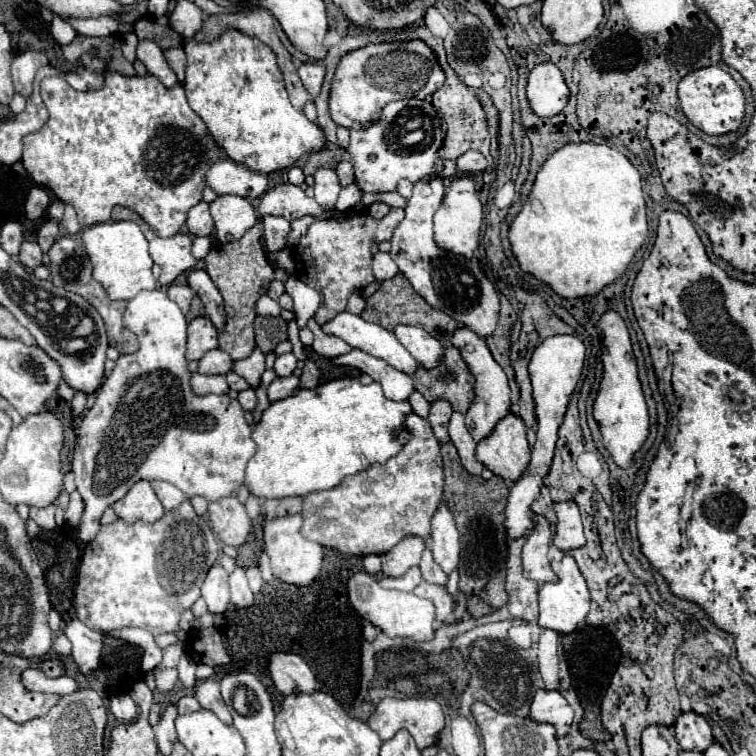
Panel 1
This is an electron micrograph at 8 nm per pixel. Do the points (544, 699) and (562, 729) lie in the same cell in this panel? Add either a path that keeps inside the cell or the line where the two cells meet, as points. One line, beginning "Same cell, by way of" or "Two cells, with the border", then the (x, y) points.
Same cell, by way of (555, 707)

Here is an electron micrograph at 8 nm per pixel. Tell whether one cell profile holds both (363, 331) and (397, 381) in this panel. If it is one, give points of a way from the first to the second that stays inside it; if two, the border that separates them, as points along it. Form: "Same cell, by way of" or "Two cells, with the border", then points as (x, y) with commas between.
Two cells, with the border (353, 348), (359, 348), (359, 350), (375, 356), (375, 358), (385, 360), (393, 368), (413, 377)

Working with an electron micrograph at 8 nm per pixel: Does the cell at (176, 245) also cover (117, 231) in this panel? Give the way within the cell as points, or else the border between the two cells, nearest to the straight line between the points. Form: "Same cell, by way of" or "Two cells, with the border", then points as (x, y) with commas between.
Two cells, with the border (110, 221), (136, 222), (137, 226), (139, 226), (141, 232), (143, 232), (145, 238), (147, 239), (149, 254), (151, 255), (154, 264)

